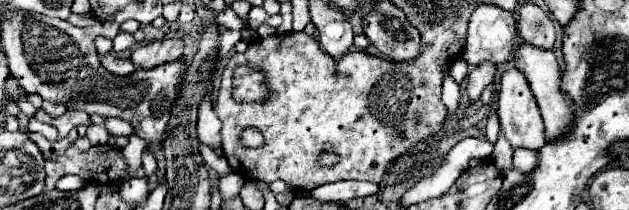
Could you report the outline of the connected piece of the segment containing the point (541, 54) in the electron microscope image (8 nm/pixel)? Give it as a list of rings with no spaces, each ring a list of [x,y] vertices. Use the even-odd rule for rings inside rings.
[[[521,43],[515,49],[513,59],[515,59],[515,67],[525,73],[529,87],[531,87],[535,99],[537,99],[537,105],[539,105],[543,121],[545,121],[545,137],[557,139],[559,135],[563,135],[571,127],[571,103],[567,103],[567,97],[559,91],[561,69],[557,65],[553,51],[551,49],[539,49],[539,47],[529,45],[529,43]]]

